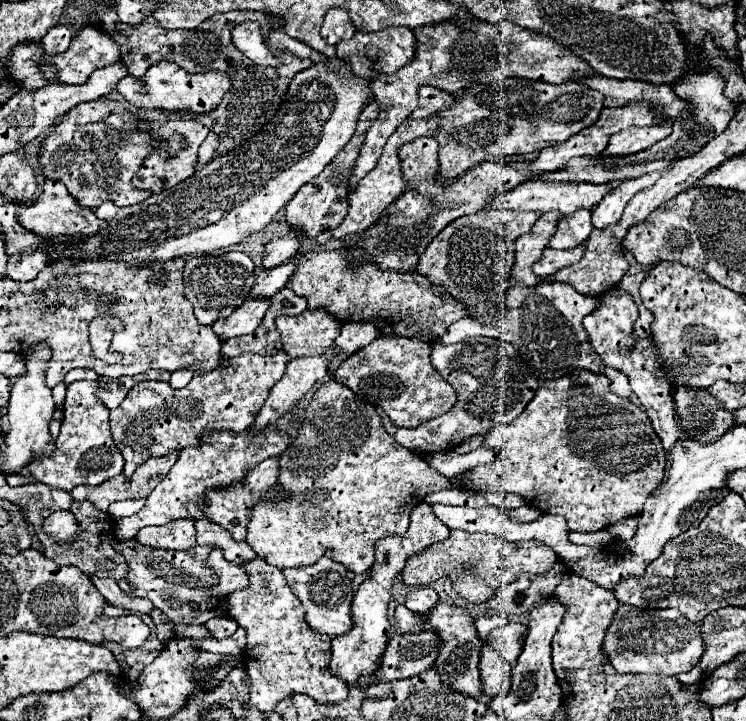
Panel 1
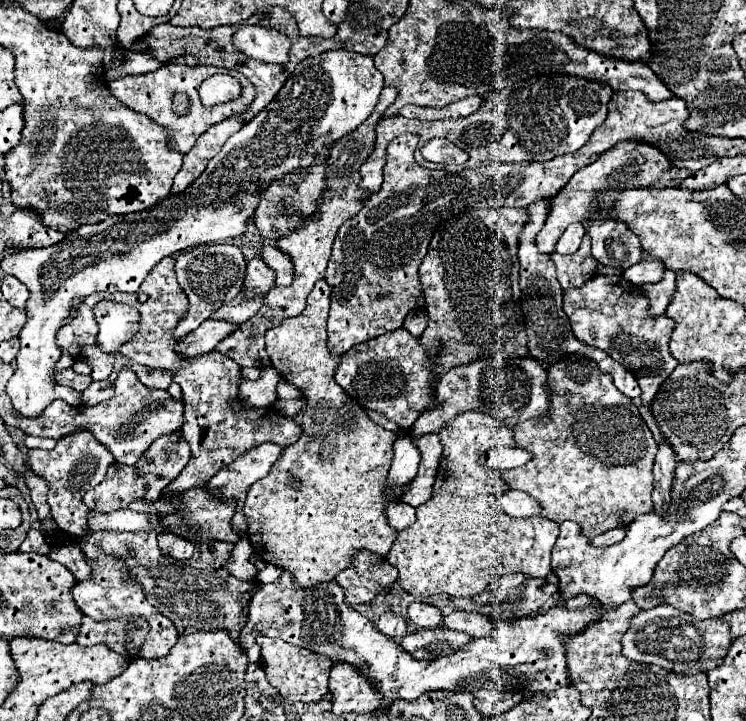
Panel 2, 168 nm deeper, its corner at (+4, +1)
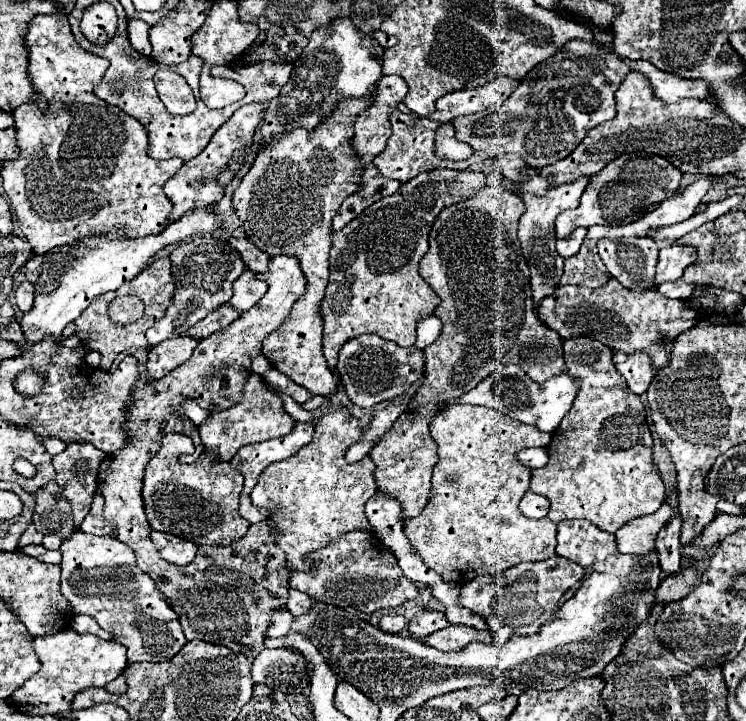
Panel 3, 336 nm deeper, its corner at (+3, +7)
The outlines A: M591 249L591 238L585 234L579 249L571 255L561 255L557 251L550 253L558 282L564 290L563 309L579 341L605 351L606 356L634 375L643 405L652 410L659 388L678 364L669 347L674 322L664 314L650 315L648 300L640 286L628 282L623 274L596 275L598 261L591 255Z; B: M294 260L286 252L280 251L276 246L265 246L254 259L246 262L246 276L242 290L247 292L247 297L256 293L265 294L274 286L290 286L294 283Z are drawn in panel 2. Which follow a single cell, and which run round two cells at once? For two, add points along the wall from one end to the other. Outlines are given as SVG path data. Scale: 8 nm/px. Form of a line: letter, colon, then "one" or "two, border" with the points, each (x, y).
A: two, border (595, 275), (579, 286), (564, 290)
B: two, border (258, 256), (274, 271), (276, 285)

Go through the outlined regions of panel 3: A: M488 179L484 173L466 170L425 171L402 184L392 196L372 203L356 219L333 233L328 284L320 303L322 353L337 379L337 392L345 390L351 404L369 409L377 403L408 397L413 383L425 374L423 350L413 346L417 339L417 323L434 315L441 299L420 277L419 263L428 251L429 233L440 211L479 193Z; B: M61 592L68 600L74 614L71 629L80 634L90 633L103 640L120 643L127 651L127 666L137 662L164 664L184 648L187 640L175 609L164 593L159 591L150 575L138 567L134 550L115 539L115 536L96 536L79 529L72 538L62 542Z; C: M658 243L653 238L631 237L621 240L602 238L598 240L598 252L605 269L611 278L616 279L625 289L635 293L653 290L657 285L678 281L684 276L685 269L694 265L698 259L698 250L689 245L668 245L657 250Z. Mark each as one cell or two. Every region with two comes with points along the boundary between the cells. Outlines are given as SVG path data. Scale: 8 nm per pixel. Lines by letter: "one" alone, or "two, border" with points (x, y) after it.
A: two, border (412, 346), (402, 346), (372, 332), (350, 338), (338, 350), (336, 362), (343, 389)
B: two, border (74, 615), (88, 614), (110, 638)
C: two, border (659, 251), (654, 276), (656, 286)

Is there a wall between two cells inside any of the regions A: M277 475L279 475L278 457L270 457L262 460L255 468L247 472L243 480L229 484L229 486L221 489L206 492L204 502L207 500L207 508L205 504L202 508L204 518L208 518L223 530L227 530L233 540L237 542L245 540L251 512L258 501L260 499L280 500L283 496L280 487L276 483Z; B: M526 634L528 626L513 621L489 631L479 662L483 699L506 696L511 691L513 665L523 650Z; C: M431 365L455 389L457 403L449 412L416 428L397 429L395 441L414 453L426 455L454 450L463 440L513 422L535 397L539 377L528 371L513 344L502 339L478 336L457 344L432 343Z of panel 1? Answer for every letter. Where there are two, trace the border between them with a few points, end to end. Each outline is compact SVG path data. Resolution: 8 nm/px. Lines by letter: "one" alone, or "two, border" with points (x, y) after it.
A: one
B: two, border (484, 644), (487, 643), (512, 666)
C: one

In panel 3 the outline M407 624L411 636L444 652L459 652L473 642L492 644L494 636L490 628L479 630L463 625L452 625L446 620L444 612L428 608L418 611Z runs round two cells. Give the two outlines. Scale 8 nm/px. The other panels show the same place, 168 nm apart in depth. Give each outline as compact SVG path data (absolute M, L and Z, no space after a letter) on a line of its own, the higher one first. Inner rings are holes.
M428 608L418 611L407 624L407 630L411 636L417 640L424 642L428 636L432 636L435 632L440 632L449 626L448 620L444 612L431 610Z
M452 625L426 637L423 644L430 645L434 649L444 652L459 652L466 649L473 642L479 644L492 644L494 636L490 628L479 630L463 625Z

